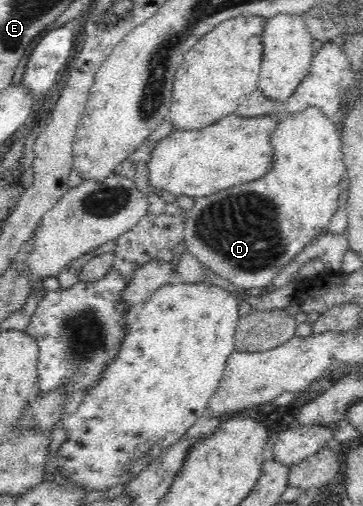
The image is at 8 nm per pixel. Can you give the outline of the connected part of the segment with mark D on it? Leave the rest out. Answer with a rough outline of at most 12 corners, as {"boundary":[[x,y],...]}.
{"boundary":[[279,118],[257,183],[196,199],[184,241],[245,290],[328,233],[335,121]]}

